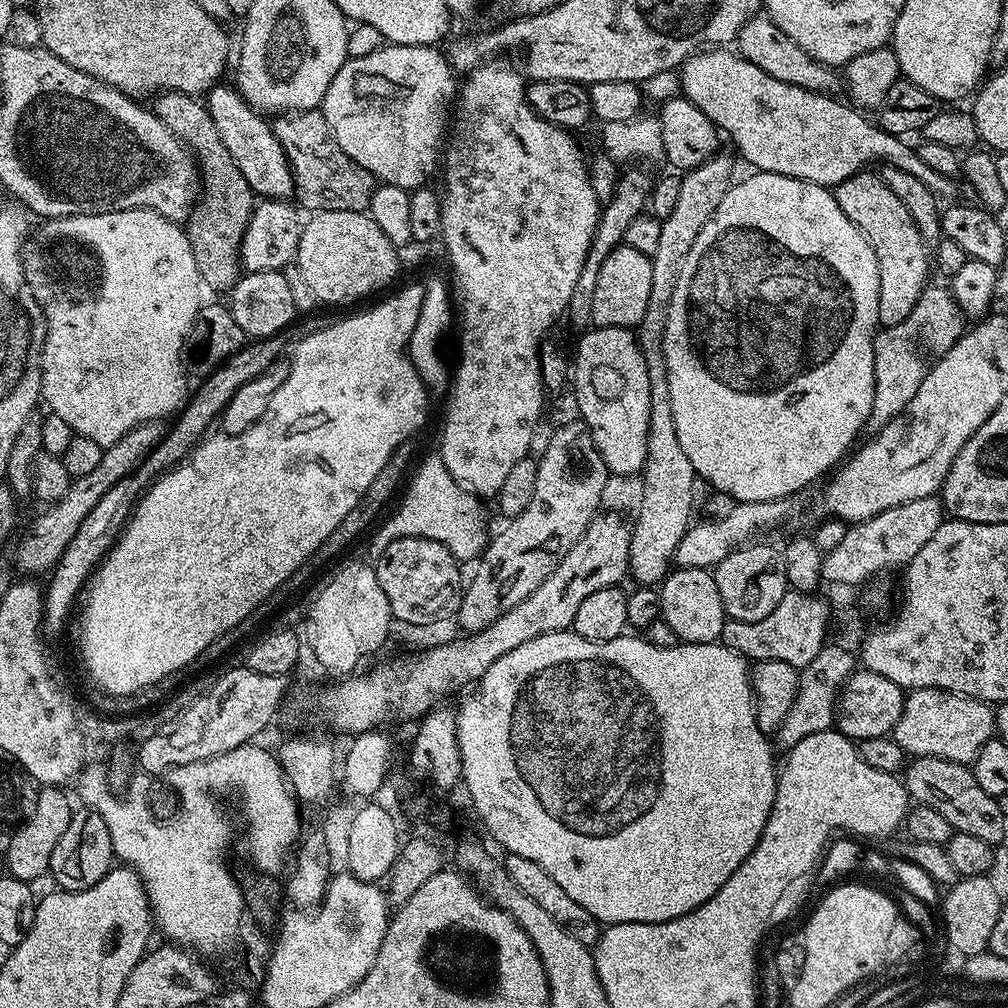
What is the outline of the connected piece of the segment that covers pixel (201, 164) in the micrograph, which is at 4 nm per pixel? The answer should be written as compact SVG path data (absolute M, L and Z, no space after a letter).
M162 92L151 101L151 111L170 130L180 143L198 158L198 171L202 185L202 195L197 199L186 221L186 231L190 238L190 250L194 250L194 262L198 262L198 274L205 289L231 293L232 287L242 275L240 247L248 229L254 207L252 188L242 178L242 170L230 158L214 118L210 118L207 103L203 99L187 96L181 92Z

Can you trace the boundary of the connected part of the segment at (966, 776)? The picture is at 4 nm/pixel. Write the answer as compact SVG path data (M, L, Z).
M918 756L907 761L902 783L916 804L938 810L938 814L950 822L953 832L971 834L974 838L982 838L982 842L987 844L999 845L999 840L1004 836L1006 817L999 808L997 797L986 794L986 790L978 786L978 778L974 778L969 765L950 762L946 758Z

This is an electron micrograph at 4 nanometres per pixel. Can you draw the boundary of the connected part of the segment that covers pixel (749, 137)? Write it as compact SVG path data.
M716 46L711 50L701 50L680 65L680 92L706 114L721 133L736 143L740 156L753 169L762 172L773 172L790 178L805 180L823 188L832 190L837 184L846 182L856 172L867 169L877 160L877 165L889 164L898 170L906 170L906 174L914 174L921 182L930 186L932 193L938 198L952 196L956 192L957 181L951 176L938 174L938 170L930 170L926 162L922 162L919 151L908 145L907 139L895 136L881 128L879 123L867 120L861 109L845 102L843 99L823 92L811 92L802 86L790 86L790 82L778 82L778 78L770 78L766 70L754 66L754 62L745 60L735 51Z

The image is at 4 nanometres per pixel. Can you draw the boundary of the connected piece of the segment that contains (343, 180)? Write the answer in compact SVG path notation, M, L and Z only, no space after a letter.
M323 111L293 112L291 115L280 114L271 121L271 126L282 146L282 150L286 154L289 166L292 167L292 177L296 187L294 193L295 203L305 213L315 214L317 212L334 211L367 213L370 198L378 187L378 181L376 177L370 174L370 170L362 170L362 166L358 166L358 162L354 162L354 158L350 158L350 154L346 154L346 150L342 150L342 146L338 146Z

